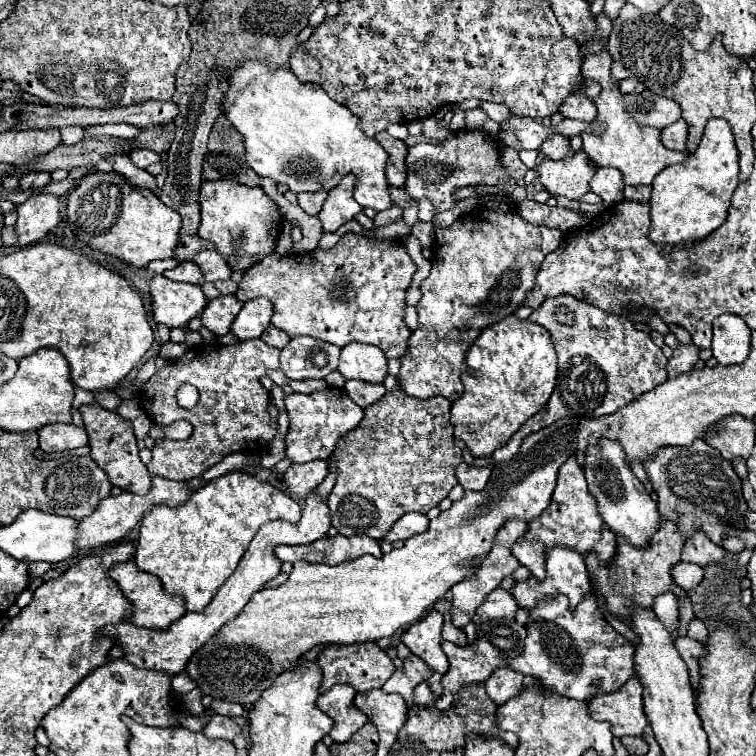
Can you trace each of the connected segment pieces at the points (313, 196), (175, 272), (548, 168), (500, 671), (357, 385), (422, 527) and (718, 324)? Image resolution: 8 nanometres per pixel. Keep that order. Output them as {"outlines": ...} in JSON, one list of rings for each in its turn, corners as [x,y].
{"outlines":[[[[318,190],[318,192],[310,192],[310,194],[298,194],[298,204],[300,208],[310,214],[310,216],[316,216],[320,210],[322,210],[322,204],[326,200],[326,192],[324,190]]],[[[180,262],[176,268],[164,272],[166,278],[174,282],[192,282],[198,284],[202,280],[202,270],[194,262]]],[[[576,152],[570,160],[548,160],[538,164],[538,178],[552,196],[564,196],[570,200],[580,200],[590,192],[590,178],[596,174],[594,162],[584,154]]],[[[510,666],[496,668],[496,672],[492,672],[492,676],[486,680],[486,692],[496,704],[504,704],[504,700],[516,696],[522,690],[522,684],[522,672],[516,672]]],[[[346,380],[344,390],[348,392],[348,396],[360,406],[360,408],[368,408],[370,404],[374,404],[378,398],[384,396],[386,388],[382,384],[368,384],[362,380]]],[[[404,514],[392,528],[390,532],[384,536],[386,542],[394,542],[394,540],[408,540],[414,534],[426,532],[428,528],[428,518],[424,514]]],[[[722,314],[712,322],[712,356],[722,366],[740,364],[750,352],[750,328],[736,314]]]]}

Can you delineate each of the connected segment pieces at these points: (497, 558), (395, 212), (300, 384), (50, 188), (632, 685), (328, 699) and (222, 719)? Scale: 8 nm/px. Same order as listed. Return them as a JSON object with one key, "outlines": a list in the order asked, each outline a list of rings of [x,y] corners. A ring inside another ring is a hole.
{"outlines":[[[[508,520],[508,524],[504,524],[504,528],[498,530],[490,554],[488,554],[484,560],[480,560],[476,572],[474,572],[472,576],[466,576],[462,582],[458,582],[458,584],[454,584],[454,586],[450,588],[450,590],[452,590],[452,610],[450,610],[450,614],[452,614],[452,622],[454,622],[456,628],[464,628],[464,626],[472,620],[476,608],[484,602],[484,598],[486,598],[494,588],[498,588],[498,584],[502,582],[502,578],[508,576],[508,574],[512,574],[512,572],[520,566],[520,562],[512,556],[510,548],[512,548],[512,544],[514,544],[520,536],[524,536],[524,532],[526,532],[526,522],[524,522],[524,520]]],[[[392,206],[392,208],[388,208],[388,210],[382,210],[382,212],[378,212],[376,214],[376,218],[374,218],[374,226],[386,226],[386,224],[392,224],[392,222],[396,222],[396,220],[400,220],[402,218],[402,210],[398,208],[398,206]]],[[[290,380],[288,384],[292,386],[294,392],[302,392],[302,394],[312,394],[312,392],[324,390],[328,386],[326,380]]],[[[66,178],[66,180],[62,180],[62,182],[50,182],[44,190],[46,192],[52,192],[52,194],[66,194],[66,192],[70,192],[74,188],[74,180],[70,180],[70,178]]],[[[632,676],[632,680],[628,680],[628,684],[624,684],[624,688],[618,688],[616,692],[608,692],[604,696],[596,696],[594,700],[590,700],[590,714],[596,720],[608,720],[612,724],[612,734],[622,738],[622,736],[642,736],[648,720],[644,714],[644,706],[642,706],[642,684],[636,676]]],[[[336,684],[318,698],[320,710],[334,718],[334,728],[330,730],[334,742],[346,742],[368,722],[368,716],[354,706],[354,696],[356,690],[350,684]]],[[[214,714],[202,732],[204,732],[208,738],[212,738],[212,740],[222,738],[222,740],[230,740],[230,742],[232,742],[234,736],[240,732],[240,726],[238,726],[232,718]]]]}

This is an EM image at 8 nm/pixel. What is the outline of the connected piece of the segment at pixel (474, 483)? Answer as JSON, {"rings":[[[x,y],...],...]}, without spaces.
{"rings":[[[462,462],[456,466],[456,478],[464,490],[482,490],[490,478],[490,468],[476,468]]]}

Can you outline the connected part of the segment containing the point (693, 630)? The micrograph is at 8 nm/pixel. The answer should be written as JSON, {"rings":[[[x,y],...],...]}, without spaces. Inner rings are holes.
{"rings":[[[695,617],[689,622],[687,627],[688,637],[704,644],[708,639],[708,634],[708,630],[700,619]]]}

